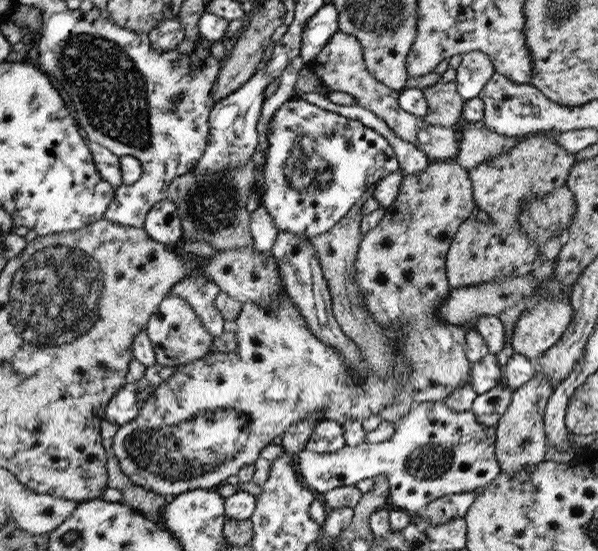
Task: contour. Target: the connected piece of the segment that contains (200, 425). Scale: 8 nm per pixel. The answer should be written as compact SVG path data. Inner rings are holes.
M284 283L270 306L244 303L231 324L237 351L210 351L206 356L175 367L173 375L145 398L138 414L119 426L111 438L113 457L132 485L168 498L193 489L215 489L242 467L253 464L262 449L272 444L272 439L310 413L343 424L350 419L362 421L370 415L378 415L380 407L392 403L391 399L384 398L394 391L392 386L372 384L369 369L363 386L352 380L350 367L340 356L340 351L318 340L309 331Z

